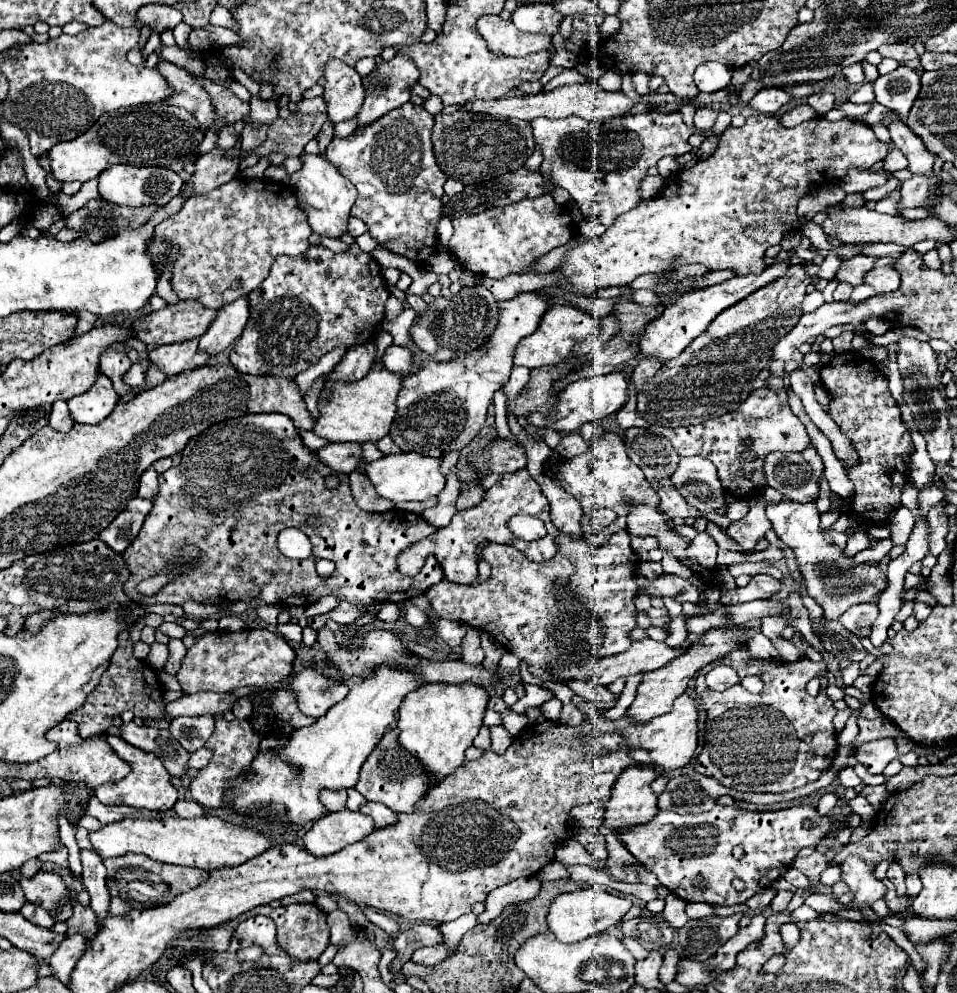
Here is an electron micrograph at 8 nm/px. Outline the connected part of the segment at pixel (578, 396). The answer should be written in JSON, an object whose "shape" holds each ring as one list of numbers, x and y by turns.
{"shape":[[613,371,609,375,587,377,587,379,579,379,579,381,569,383,561,391,559,403,555,405,557,413,553,413,549,417,533,413,533,417,527,419,527,421,533,423,535,427,551,427,555,431,575,431,587,421,599,421,599,419,619,411,625,403,627,403,627,379,625,379,625,373,623,371]]}

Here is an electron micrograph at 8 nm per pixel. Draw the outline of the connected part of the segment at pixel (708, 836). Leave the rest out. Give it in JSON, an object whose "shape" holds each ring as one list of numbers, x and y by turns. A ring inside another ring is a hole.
{"shape":[[715,805,711,811,701,815,679,815,659,811,653,821,645,825,633,825,627,829,613,831,619,841,649,869,657,879,677,897,687,903,709,903,709,905,735,905,747,903,749,897,771,887,793,863,795,855,809,845,817,845,831,831,831,821,819,817,809,805,795,805,783,811,753,813,739,807],[809,819,811,827,805,829,803,821],[741,845,745,855,741,859,733,857,733,847],[703,875,707,889,701,891,691,885,693,877],[739,877,745,881,747,889,737,893,731,881]]}

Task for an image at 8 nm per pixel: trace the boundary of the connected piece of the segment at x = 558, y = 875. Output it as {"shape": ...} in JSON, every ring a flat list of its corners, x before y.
{"shape":[[551,861,547,863,537,875,535,875,539,881,549,881,549,879,569,879,569,873,565,871,565,867,557,861]]}

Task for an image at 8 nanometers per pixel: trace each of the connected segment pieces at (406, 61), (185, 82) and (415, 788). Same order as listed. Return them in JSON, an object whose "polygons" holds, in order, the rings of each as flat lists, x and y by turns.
{"polygons":[[[397,53,391,61,381,61,371,73,369,85,387,85,383,89,371,91,365,95,361,111,357,113,359,125,373,123,375,119,383,117,385,113,405,105,411,97,411,87,419,79,419,69,411,57,405,53]],[[161,61,157,69,163,73,167,83,173,87,173,95,167,99,167,103,183,107,189,113,193,113,195,119,201,123,203,131,207,131,207,127,217,117,209,93,187,71,183,71,181,67,169,61]],[[391,727,379,745,371,751,367,761,363,763,363,769,359,773,359,781,355,789,367,799,367,801,377,801,387,807,391,807,395,813,411,813,415,811,415,805,427,795,427,791,433,787,431,775,423,769,421,761,411,755,407,749,403,749,397,741,399,729]]]}

